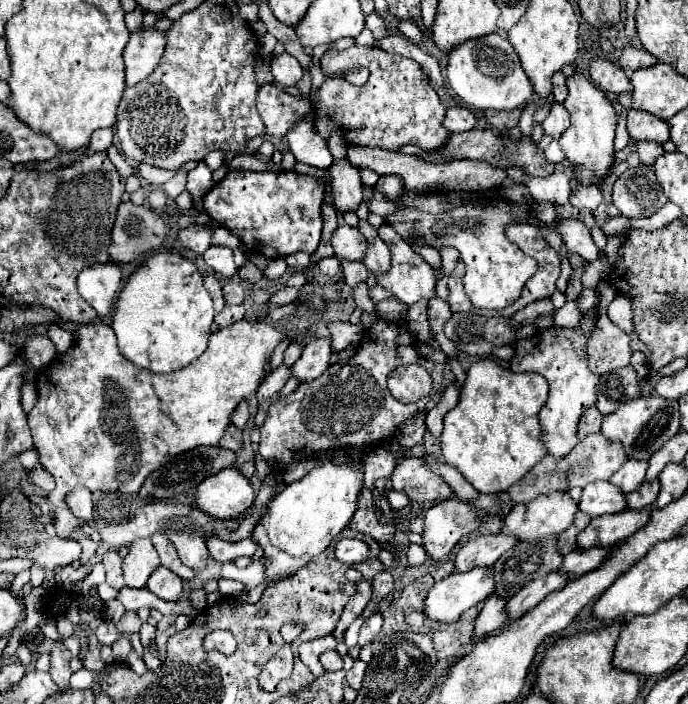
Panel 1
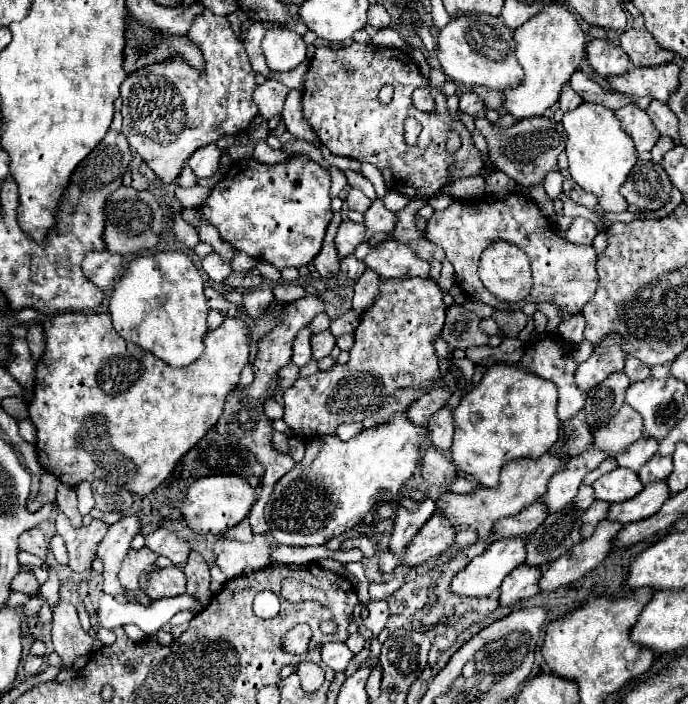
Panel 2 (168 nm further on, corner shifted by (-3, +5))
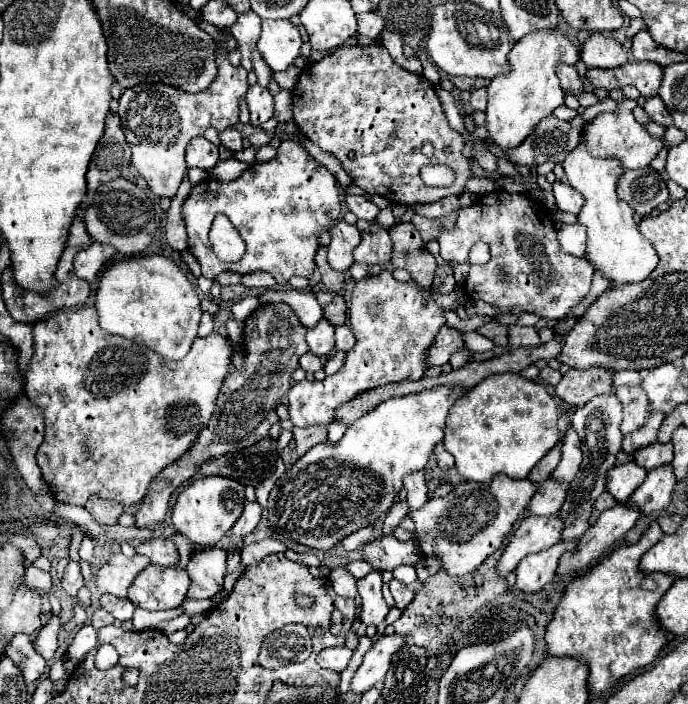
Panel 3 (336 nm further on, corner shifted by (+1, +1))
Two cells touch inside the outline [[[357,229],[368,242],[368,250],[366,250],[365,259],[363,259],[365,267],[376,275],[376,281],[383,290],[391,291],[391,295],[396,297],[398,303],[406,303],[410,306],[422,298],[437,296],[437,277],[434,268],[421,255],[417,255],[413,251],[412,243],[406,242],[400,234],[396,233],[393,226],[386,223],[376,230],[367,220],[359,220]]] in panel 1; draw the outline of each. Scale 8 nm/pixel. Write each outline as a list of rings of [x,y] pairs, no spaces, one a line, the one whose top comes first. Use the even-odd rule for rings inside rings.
[[[359,220],[357,229],[359,229],[364,238],[366,238],[366,242],[368,242],[368,250],[366,250],[365,259],[363,259],[365,267],[374,275],[385,274],[385,271],[390,270],[391,251],[388,245],[381,239],[379,230],[372,227],[367,220]]]
[[[389,223],[381,225],[379,235],[391,251],[390,270],[385,271],[385,274],[376,275],[376,281],[379,286],[383,290],[391,291],[391,295],[396,297],[398,303],[406,303],[408,306],[420,301],[422,298],[436,297],[437,277],[434,268],[421,255],[417,255],[413,251],[412,243],[406,242]]]

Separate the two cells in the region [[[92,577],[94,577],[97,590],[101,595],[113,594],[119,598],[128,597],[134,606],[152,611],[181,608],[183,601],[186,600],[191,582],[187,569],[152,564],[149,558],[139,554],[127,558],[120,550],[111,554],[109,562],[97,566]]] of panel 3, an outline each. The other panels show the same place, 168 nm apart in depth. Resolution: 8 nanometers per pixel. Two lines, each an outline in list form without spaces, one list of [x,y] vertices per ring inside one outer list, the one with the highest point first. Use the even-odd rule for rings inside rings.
[[[117,550],[111,554],[109,562],[97,566],[92,577],[101,595],[113,594],[116,597],[125,598],[133,580],[141,573],[141,570],[149,566],[149,563],[150,560],[146,556],[136,554],[127,558],[120,550]]]
[[[149,563],[129,586],[127,597],[145,610],[179,609],[186,600],[191,579],[187,569]]]

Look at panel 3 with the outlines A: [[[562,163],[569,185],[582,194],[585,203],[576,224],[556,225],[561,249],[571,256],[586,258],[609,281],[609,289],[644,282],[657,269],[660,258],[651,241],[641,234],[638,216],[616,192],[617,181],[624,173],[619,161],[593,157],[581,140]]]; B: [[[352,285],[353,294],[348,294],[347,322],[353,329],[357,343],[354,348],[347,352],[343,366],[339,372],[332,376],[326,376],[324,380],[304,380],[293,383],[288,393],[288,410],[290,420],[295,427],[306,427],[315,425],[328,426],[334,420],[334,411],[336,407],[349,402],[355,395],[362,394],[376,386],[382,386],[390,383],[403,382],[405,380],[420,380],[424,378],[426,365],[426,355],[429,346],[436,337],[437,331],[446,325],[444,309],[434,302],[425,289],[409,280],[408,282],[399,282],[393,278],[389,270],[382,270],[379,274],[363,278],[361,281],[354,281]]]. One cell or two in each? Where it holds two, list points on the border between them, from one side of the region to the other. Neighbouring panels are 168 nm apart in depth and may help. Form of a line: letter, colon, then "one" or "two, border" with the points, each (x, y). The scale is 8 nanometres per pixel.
A: two, border (578, 220), (585, 228), (587, 237), (584, 257)
B: one

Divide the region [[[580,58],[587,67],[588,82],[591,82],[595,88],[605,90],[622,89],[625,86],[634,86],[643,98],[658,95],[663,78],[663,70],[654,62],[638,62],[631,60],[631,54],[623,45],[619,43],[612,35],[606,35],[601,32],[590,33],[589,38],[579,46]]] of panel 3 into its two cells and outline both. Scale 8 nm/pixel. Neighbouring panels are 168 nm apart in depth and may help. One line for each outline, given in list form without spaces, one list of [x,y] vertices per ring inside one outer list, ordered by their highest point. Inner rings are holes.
[[[601,32],[590,33],[589,38],[579,46],[580,58],[585,62],[587,68],[615,68],[617,66],[624,65],[631,60],[631,54],[623,45],[619,43],[612,35],[606,35]]]
[[[630,60],[615,68],[587,68],[588,82],[605,90],[634,86],[643,98],[658,95],[663,70],[654,62]]]

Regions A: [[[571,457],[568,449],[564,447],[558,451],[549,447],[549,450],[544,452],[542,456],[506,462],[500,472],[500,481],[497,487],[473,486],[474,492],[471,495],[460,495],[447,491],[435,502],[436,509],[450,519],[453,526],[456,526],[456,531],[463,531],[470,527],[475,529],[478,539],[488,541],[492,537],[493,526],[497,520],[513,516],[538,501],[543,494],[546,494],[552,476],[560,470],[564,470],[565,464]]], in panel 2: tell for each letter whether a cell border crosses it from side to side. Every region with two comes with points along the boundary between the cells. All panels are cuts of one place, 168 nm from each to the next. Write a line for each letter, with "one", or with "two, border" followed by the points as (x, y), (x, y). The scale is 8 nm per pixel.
A: one

